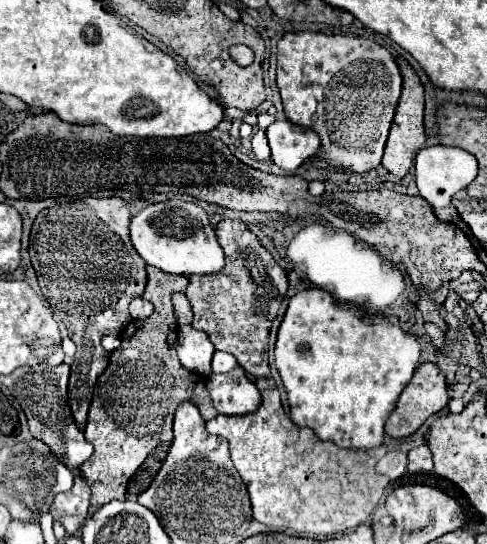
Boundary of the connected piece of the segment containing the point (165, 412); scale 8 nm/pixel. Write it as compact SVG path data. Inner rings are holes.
M169 292L165 296L147 296L145 298L153 302L155 312L145 318L145 320L133 320L121 330L121 346L111 352L109 356L109 366L105 372L99 376L93 392L93 400L89 406L89 420L85 428L85 438L93 444L95 452L87 462L81 464L81 474L85 476L89 488L91 488L91 506L99 508L111 500L125 500L127 493L127 482L129 478L137 472L137 468L145 462L145 458L151 454L155 446L161 442L171 442L173 440L173 414L175 408L181 402L191 402L199 408L203 420L211 420L217 416L209 392L205 388L205 378L189 372L187 368L181 366L175 346L177 346L177 320L173 314L173 302L169 298Z

